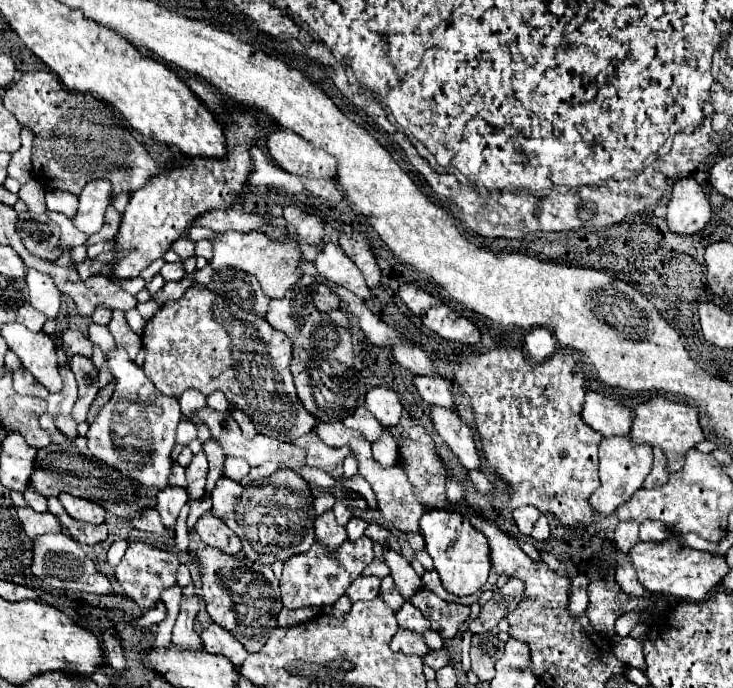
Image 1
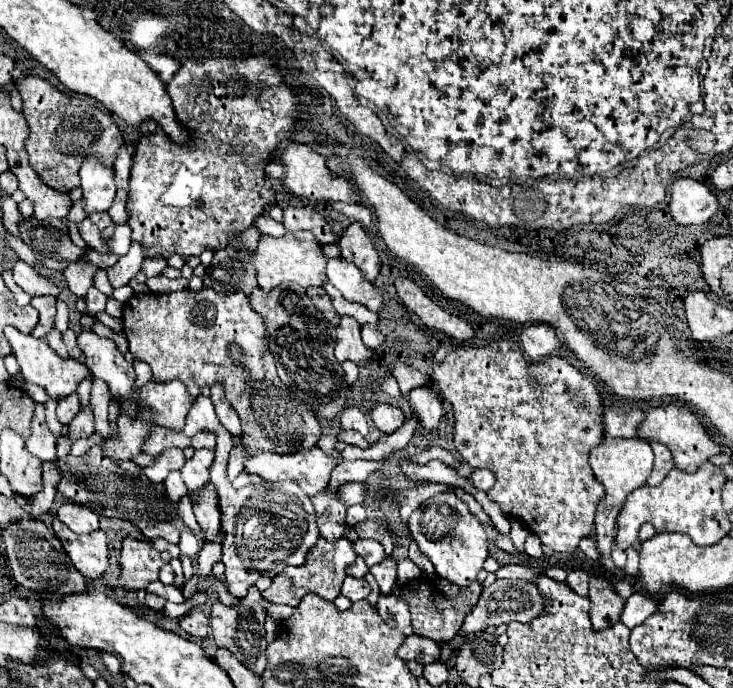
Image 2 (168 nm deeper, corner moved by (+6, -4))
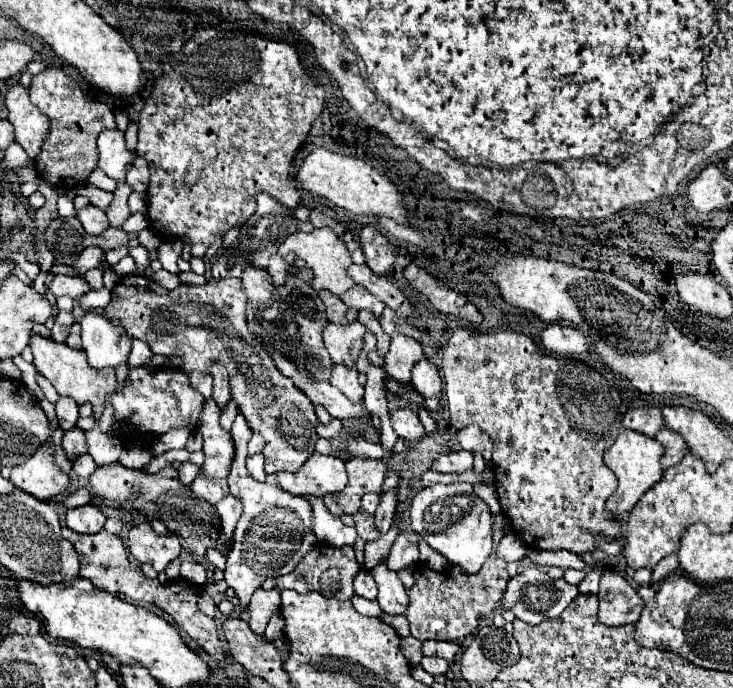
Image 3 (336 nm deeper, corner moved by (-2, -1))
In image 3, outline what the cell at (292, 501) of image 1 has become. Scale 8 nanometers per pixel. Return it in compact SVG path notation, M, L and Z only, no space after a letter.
M237 414L231 428L235 458L227 480L231 494L243 504L243 514L237 522L233 544L227 554L225 580L229 588L235 590L241 604L247 604L253 592L259 590L267 578L289 574L301 562L301 558L317 544L317 536L313 532L313 508L309 500L305 496L293 496L281 490L277 484L269 484L269 482L261 484L253 476L249 476L245 468L245 458L247 458L247 442L251 434L253 432L247 426L245 418Z

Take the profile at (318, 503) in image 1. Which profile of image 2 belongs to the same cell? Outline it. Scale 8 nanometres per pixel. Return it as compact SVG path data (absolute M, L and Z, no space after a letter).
M343 461L337 465L337 469L331 475L331 483L327 489L339 489L341 485L349 483L349 481L365 481L371 473L379 471L383 461Z

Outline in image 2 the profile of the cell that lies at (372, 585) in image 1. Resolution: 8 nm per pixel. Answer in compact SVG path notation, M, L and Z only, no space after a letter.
M345 577L345 583L341 587L341 593L345 597L349 597L351 601L365 599L369 595L369 591L371 591L371 587L365 579L353 579L353 577Z

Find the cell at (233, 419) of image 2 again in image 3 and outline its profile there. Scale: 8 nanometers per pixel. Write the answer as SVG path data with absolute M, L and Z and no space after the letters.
M221 364L213 366L211 376L213 376L213 398L221 408L225 408L231 400L231 386L229 386L229 376L225 366Z

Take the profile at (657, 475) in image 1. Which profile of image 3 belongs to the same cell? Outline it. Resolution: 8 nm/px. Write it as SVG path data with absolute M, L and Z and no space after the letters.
M661 428L659 434L655 436L655 440L665 446L665 454L661 458L663 470L667 470L667 468L675 466L677 462L681 462L681 458L689 452L685 440L679 434L673 434L673 430L669 430L669 428Z

